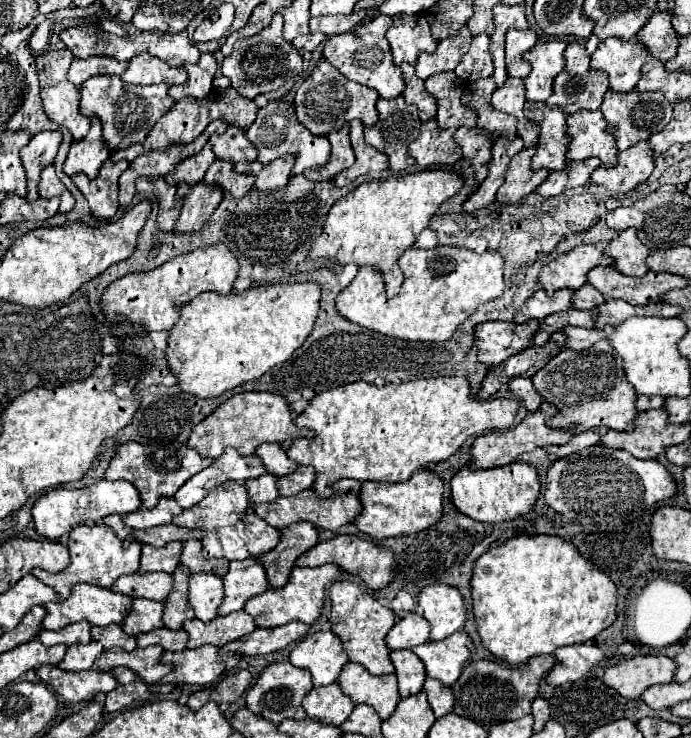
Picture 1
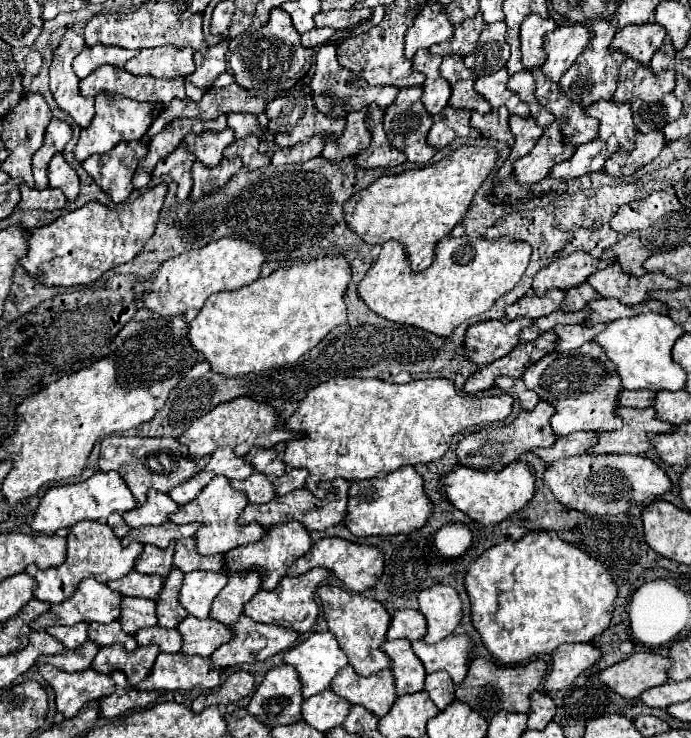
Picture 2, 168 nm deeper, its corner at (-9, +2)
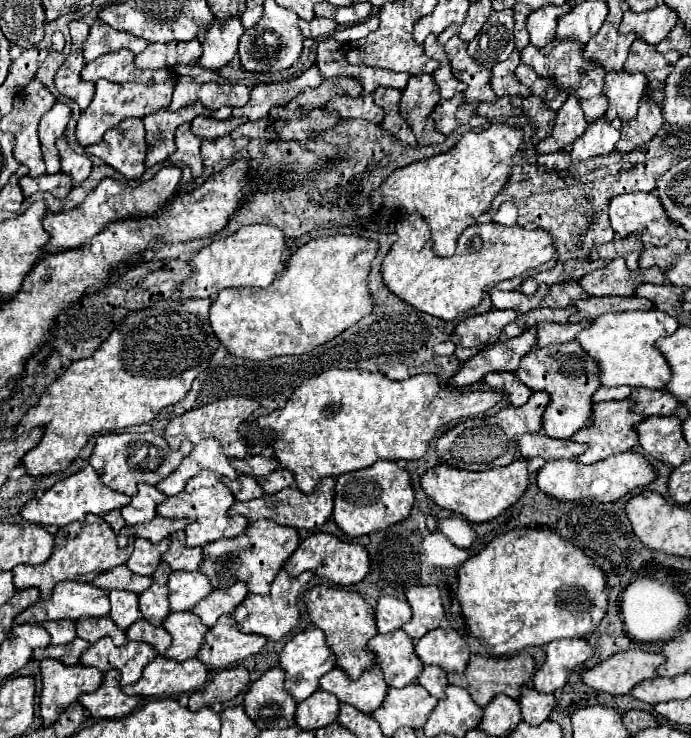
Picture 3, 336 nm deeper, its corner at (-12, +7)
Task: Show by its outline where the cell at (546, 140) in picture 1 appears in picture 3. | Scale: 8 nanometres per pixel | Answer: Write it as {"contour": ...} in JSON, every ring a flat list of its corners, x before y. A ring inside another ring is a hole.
{"contour":[[572,39,570,41,560,41,560,43,554,41,548,47,542,47,542,49,528,45,522,51,522,63,530,65,540,77,554,79,558,83,560,91,566,91,568,95,576,95,580,99,580,107,582,107,584,117,586,117,588,123,594,123,596,119,600,119,606,113,608,99,604,99,604,93,602,93,606,73,600,65,584,59,580,43,572,43]]}

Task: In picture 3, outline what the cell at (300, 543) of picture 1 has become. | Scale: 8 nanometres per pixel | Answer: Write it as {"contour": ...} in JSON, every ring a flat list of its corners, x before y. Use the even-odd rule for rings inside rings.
{"contour":[[266,519,260,523,250,523,244,535,236,539,218,539,204,547,204,567,200,569,204,575,212,579,214,589,226,589,236,581,244,581,250,593,268,593,274,577,284,567,286,559,296,551,300,545,298,531,292,527,284,527]]}

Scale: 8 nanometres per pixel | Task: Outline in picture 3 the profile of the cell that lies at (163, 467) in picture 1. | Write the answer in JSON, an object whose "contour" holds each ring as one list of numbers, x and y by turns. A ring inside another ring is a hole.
{"contour":[[108,433,96,437,96,447,92,451,90,465,100,473,104,485,132,497,138,491,138,483,158,485,182,463,186,455,186,447,178,451,172,449,160,433]]}

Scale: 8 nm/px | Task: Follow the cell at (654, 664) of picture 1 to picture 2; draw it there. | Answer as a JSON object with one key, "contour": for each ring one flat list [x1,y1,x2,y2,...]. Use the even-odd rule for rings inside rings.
{"contour":[[637,652,623,662,617,662,599,672,599,680,623,698,637,698,641,692,667,682,669,658]]}

